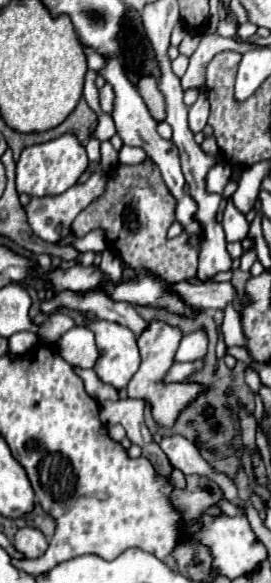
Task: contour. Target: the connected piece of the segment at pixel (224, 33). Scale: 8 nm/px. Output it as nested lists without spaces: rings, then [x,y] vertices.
[[[220,18],[219,21],[217,33],[219,33],[221,37],[235,37],[235,35],[237,35],[237,25],[235,25],[234,22],[227,18]]]

